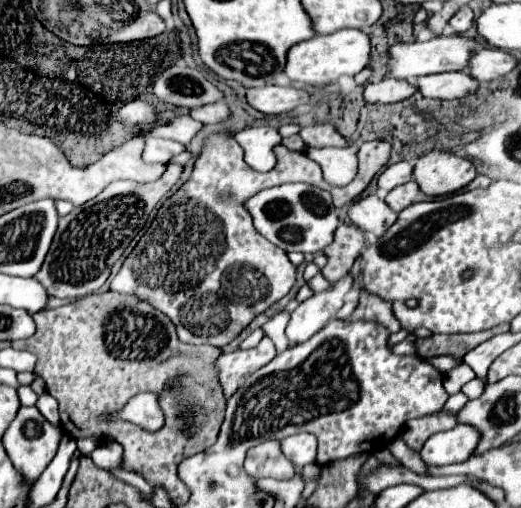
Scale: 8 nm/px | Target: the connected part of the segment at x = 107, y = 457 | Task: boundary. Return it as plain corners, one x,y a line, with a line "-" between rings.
117,443
99,445
91,453
91,459
101,469
123,469
123,449

